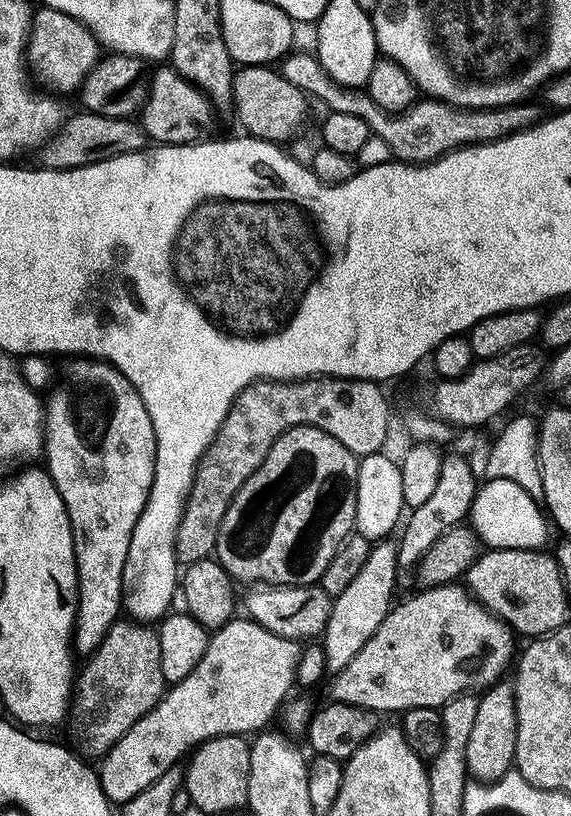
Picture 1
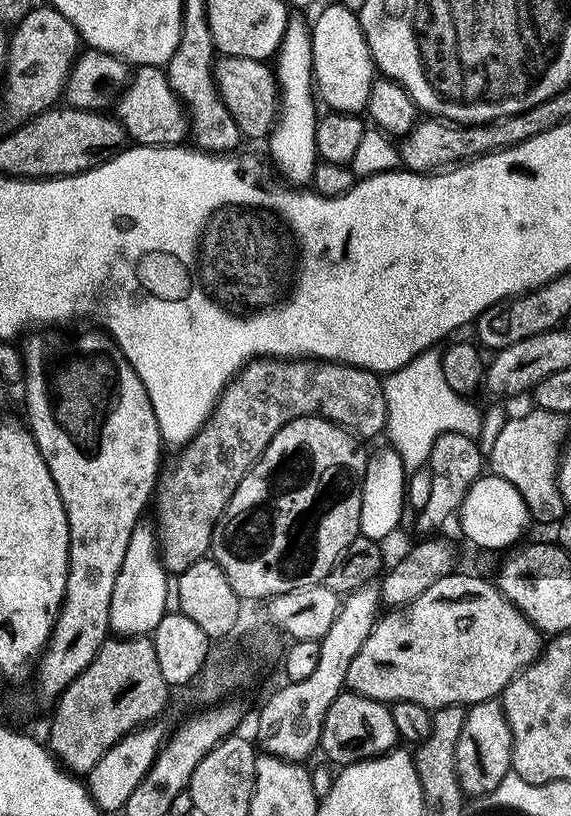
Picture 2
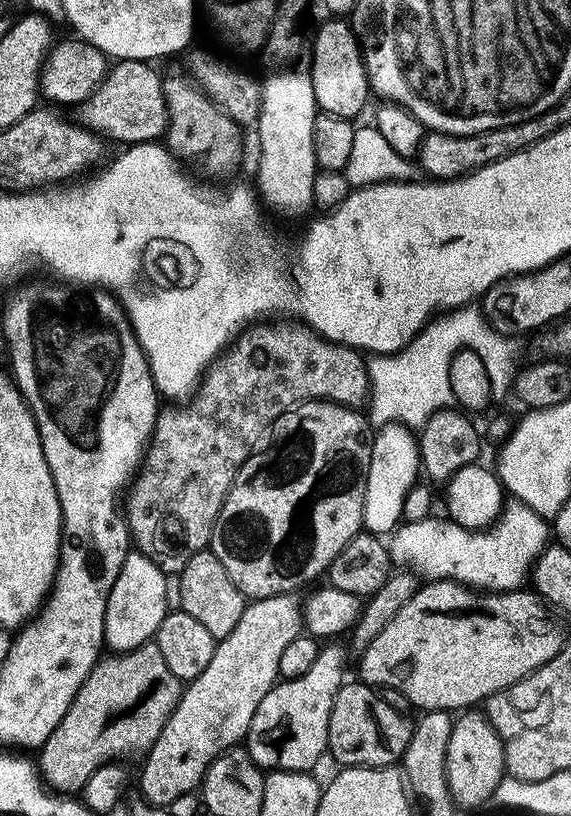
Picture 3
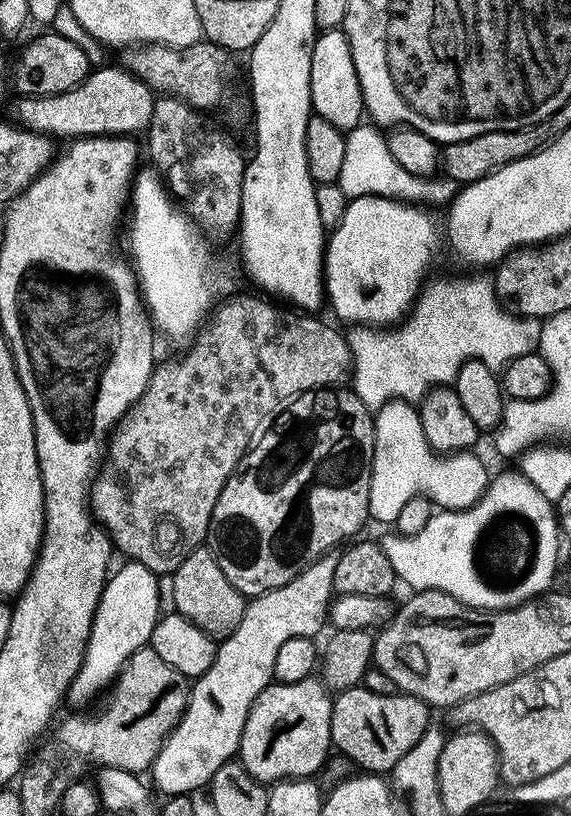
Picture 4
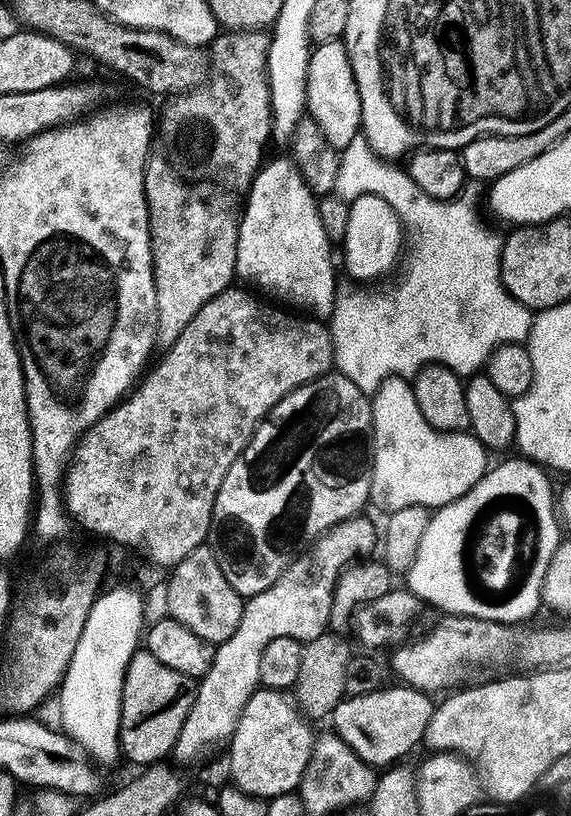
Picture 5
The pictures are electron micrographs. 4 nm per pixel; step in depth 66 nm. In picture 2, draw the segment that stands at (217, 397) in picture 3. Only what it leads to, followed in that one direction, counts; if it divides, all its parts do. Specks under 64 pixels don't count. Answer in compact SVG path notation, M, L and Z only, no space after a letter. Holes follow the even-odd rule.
M257 358L248 361L225 386L196 437L179 449L180 457L168 480L159 481L154 500L157 503L156 520L160 523L160 529L157 527L154 535L162 563L169 573L185 572L194 561L203 560L209 555L216 523L218 518L222 518L234 490L238 490L238 482L246 478L256 459L264 453L266 446L270 446L270 438L274 438L274 434L278 434L286 422L303 416L321 416L323 420L331 420L341 428L348 429L357 438L376 436L379 432L381 435L385 431L384 423L388 417L381 377L366 368L337 364L334 360Z

